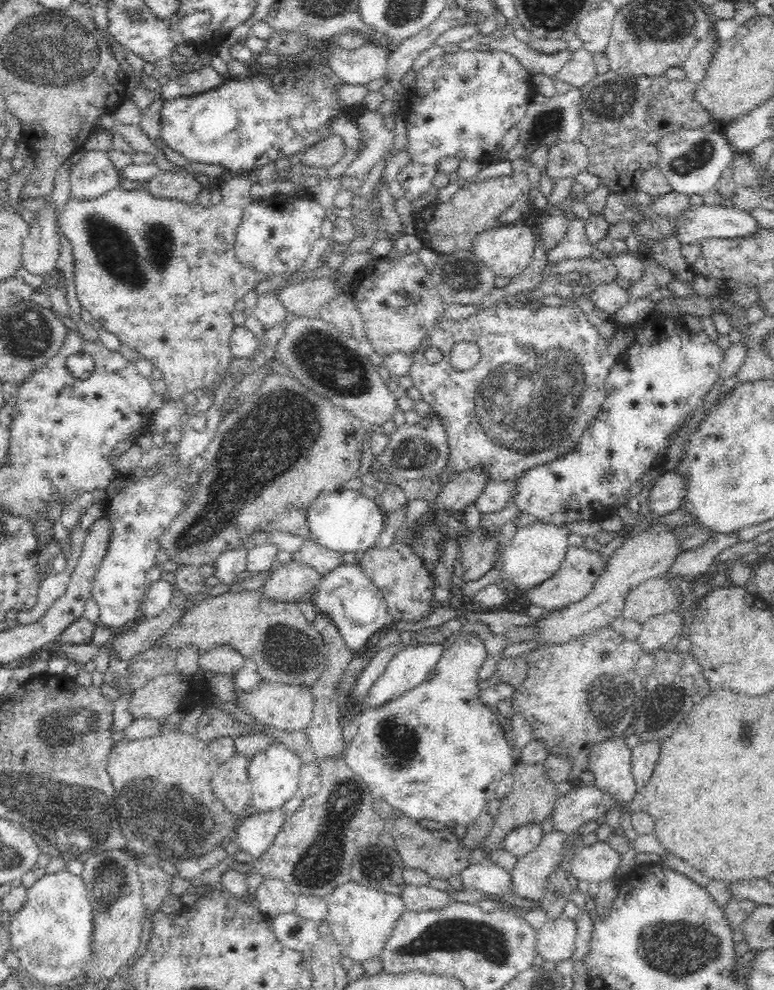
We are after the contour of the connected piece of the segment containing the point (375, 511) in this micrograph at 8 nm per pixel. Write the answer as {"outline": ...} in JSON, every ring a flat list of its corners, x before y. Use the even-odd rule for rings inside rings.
{"outline":[[338,489,330,494,318,494,308,509,307,525,310,539,320,546,338,552,356,552,369,549,378,540,385,525,385,517,375,499,363,496,360,490]]}

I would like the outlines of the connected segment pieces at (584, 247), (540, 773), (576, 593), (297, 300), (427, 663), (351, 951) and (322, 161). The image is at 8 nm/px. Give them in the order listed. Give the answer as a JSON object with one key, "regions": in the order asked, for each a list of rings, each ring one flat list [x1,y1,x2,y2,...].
{"regions":[[[575,217,568,225,565,238,547,253,547,262,558,264,562,260,590,257,593,247,586,237,585,221]],[[518,762,511,773,514,775,512,790,501,800,501,807,494,815,492,831,484,840,483,847,486,852,492,852,502,847,501,842,512,830,522,825,540,824,552,812,556,796,556,785,548,777,545,763,527,765]],[[569,545,565,559,554,573,554,576,532,588,523,590,524,604,534,604,544,608,544,610,552,611,582,600,591,591,596,579,602,574,606,561,607,558,602,557,599,550,588,549,584,545]],[[331,276,308,279,278,290,277,297,294,317,318,318,321,306,337,297,336,283]],[[442,644,408,645,398,654,395,654,384,672,377,678,376,682,369,688,363,698,364,708,377,707,389,700,394,700,397,696,404,694,407,690,412,690,421,682,426,681,428,672,434,669,438,661,442,658,444,647]],[[358,882,336,886,332,893,324,897,324,901,328,908,325,922,329,924,342,956,358,963,379,956,395,922,406,910,400,896,363,886]],[[332,134,305,148,300,164,328,169,340,162,346,151,347,147,342,137]]]}

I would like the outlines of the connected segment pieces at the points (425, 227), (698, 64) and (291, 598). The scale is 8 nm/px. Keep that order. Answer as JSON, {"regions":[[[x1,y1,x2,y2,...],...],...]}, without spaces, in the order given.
{"regions":[[[516,172,492,177,489,180,473,181,454,193,448,201,431,203,419,213,414,214,415,234,424,245,437,253,448,254,456,249,472,251,473,240,476,236,485,230,501,226,498,216,522,196,522,192,528,185,526,176,524,174,518,176]],[[710,32,706,38,702,38,691,50,689,57,683,62,682,68,686,78,690,82,699,83,706,76,714,50,718,47,718,38]],[[290,561,278,566,261,585,261,594,269,600,295,602,316,588,322,574,303,562]]]}

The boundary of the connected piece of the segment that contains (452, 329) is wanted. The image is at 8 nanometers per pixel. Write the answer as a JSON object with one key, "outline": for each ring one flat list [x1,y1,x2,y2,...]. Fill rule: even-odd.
{"outline":[[505,300,496,302,491,307,486,307,480,311,468,316,460,321,453,321,443,317,436,326,422,340,422,344,414,354,415,364,410,370,409,376,412,378,414,387,422,393,422,399,429,404,434,415,442,420,442,425,448,436,447,445,449,446,449,459,447,469,452,472,452,476,464,470,474,470,481,468,481,471,487,476,487,482,498,482,498,480,514,481,522,473,544,464,545,462,554,462,554,459,562,458,570,452,582,438,584,432,590,424,596,420,596,415,600,414,602,404,606,400,606,380,614,366,615,358,609,354,609,341,604,339,598,330,588,321,588,317,577,306,547,306,542,305,536,309,508,305],[464,342,468,345,476,343,481,353,481,360,476,367,460,370,454,368,450,363,450,352,454,343],[427,348,437,348,442,351,444,358,438,364,430,364,424,356]]}

